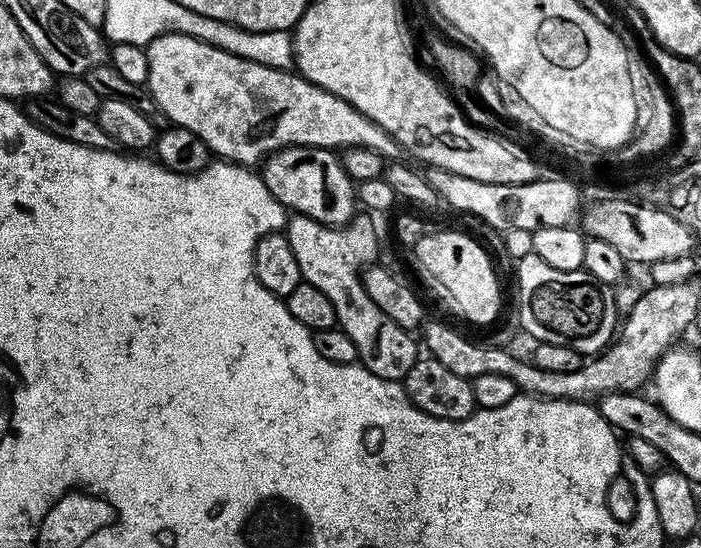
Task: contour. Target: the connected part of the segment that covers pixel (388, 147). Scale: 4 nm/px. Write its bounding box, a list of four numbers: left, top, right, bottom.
[146,32,401,166]

